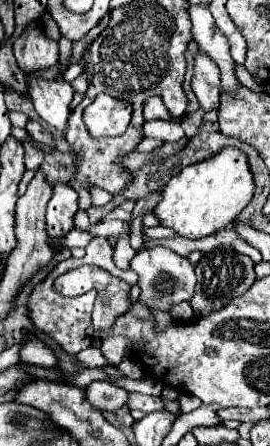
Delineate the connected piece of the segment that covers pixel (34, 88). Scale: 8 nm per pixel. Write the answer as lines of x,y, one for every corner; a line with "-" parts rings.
27,76
29,78
29,94
33,100
35,112
57,132
65,134
67,120
71,114
71,100
75,90
67,82
55,82
55,80
43,80
39,76

